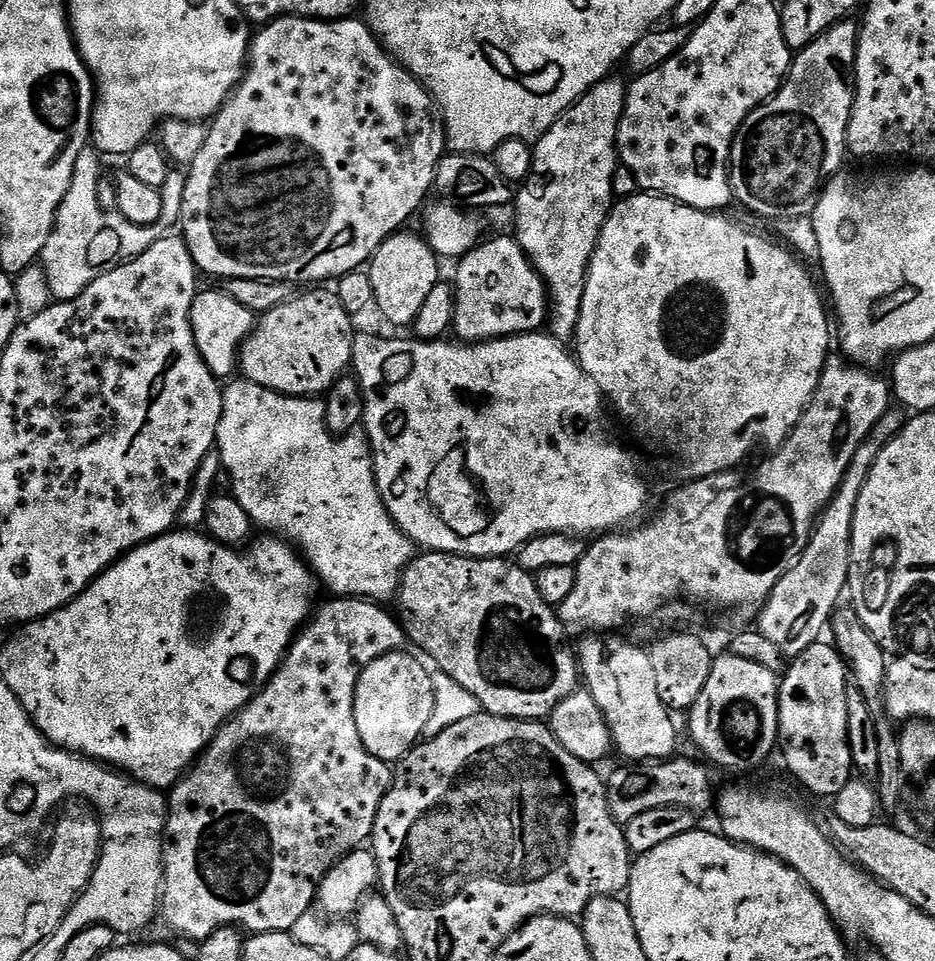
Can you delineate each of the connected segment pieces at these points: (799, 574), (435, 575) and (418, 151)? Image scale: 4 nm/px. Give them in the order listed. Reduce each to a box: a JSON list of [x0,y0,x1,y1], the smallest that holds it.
[[758,410,902,658],[394,551,578,722],[179,16,446,286]]

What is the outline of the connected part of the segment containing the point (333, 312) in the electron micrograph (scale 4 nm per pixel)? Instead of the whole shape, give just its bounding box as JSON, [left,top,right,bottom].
[238,286,354,398]

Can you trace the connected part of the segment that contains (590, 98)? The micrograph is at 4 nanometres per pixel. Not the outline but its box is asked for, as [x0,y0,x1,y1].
[514,74,628,342]

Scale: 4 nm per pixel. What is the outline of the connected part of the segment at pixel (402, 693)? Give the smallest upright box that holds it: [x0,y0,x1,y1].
[352,650,434,762]

